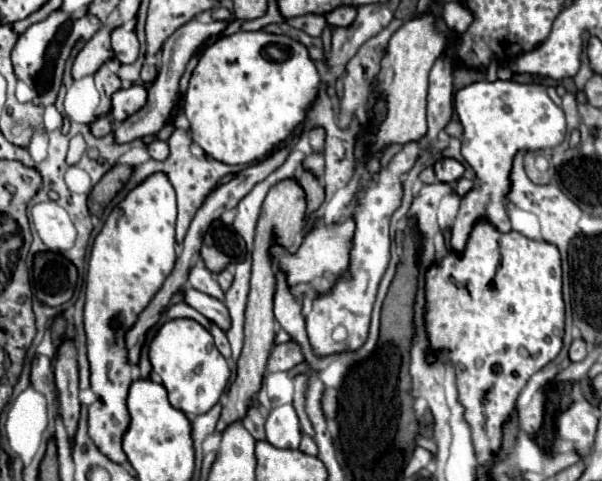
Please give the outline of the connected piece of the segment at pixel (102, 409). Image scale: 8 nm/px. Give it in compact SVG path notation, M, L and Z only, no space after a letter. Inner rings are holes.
M155 173L135 187L119 207L115 207L91 249L85 333L91 365L91 391L95 393L95 401L89 405L88 434L97 449L119 465L127 461L121 439L129 427L127 391L133 383L125 335L153 295L161 289L175 265L175 217L175 191L163 173Z

